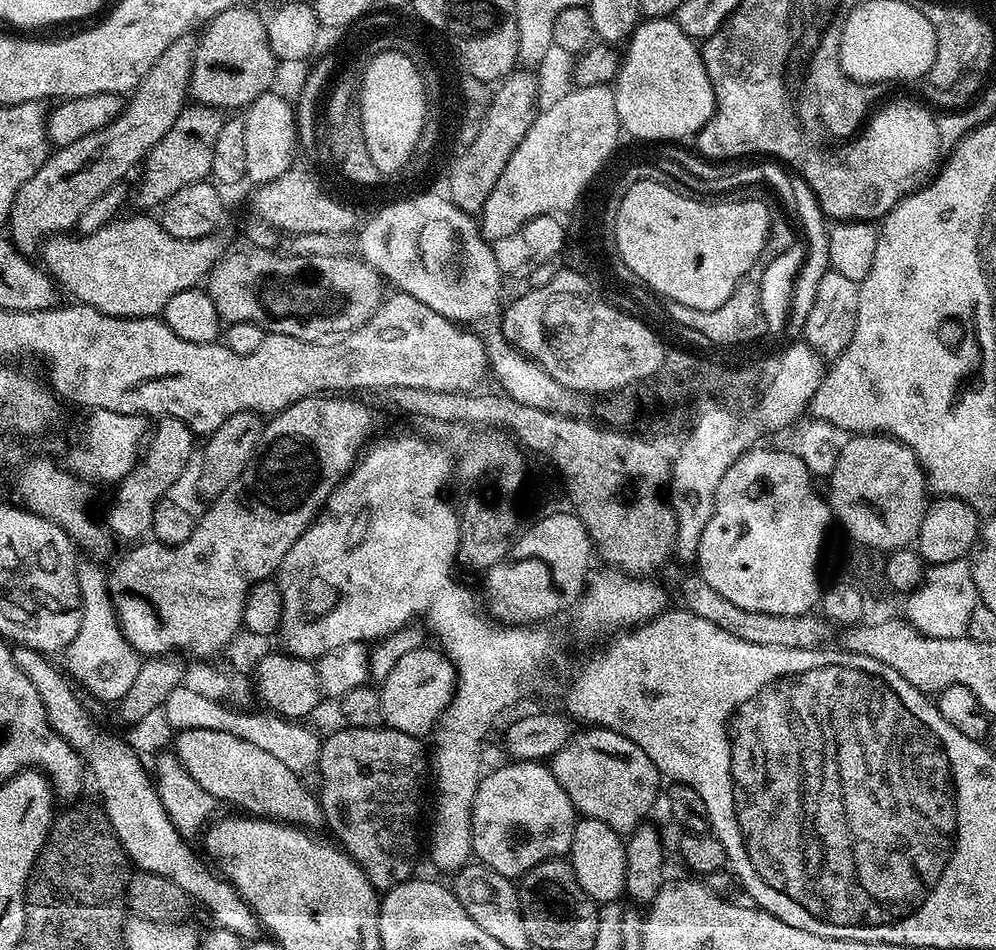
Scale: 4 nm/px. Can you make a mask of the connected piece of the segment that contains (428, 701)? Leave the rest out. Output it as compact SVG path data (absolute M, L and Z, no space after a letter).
M421 646L418 650L410 650L410 654L402 654L394 670L386 674L378 688L384 724L417 738L424 738L427 732L429 735L440 723L440 717L456 693L457 685L456 668L448 661L448 657L439 647L428 647Z

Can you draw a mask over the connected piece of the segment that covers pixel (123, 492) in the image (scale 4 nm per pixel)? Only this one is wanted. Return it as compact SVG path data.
M161 416L155 421L142 452L142 463L132 468L130 474L119 480L114 488L116 493L108 508L106 527L117 541L136 542L151 533L154 506L159 500L165 499L171 493L168 491L179 482L180 475L187 470L188 463L192 460L192 447L196 443L198 444L197 437L190 426L186 426L186 422L173 416Z

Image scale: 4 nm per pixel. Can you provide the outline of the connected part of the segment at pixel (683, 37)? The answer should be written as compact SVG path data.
M644 18L636 25L627 41L628 53L623 53L620 72L614 81L616 113L625 133L649 136L652 142L680 140L683 136L695 137L700 127L716 110L716 99L710 78L706 74L704 59L700 57L697 41L686 35L672 18Z

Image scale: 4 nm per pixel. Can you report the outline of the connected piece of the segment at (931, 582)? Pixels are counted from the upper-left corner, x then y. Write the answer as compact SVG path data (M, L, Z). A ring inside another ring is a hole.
M967 559L933 564L925 571L924 579L913 592L907 593L909 624L930 638L958 638L968 631L970 614L978 603L972 566Z

